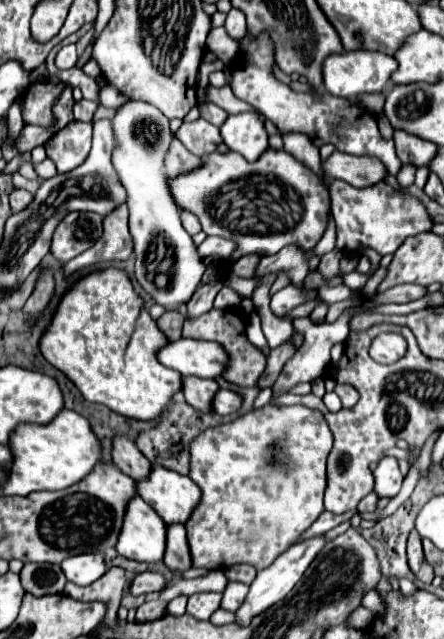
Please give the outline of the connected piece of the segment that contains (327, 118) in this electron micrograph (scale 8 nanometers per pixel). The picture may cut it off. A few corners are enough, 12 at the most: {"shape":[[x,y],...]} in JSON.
{"shape":[[266,34],[240,44],[250,60],[232,92],[282,132],[314,146],[402,162],[358,104],[290,90],[272,76]]}

